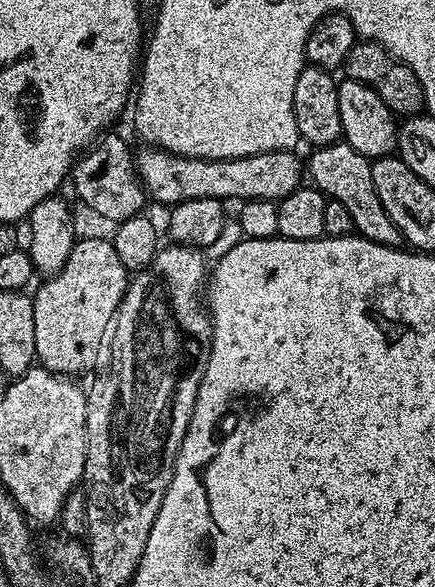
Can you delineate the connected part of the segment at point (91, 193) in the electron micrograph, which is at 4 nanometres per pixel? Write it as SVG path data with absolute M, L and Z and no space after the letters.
M108 131L103 134L102 139L97 140L75 162L74 168L70 173L70 185L76 188L76 193L97 213L100 217L105 217L111 223L119 223L126 220L128 217L135 217L141 212L140 209L146 202L146 194L144 187L140 183L140 174L136 172L136 158L134 156L134 149L131 149L118 134Z

